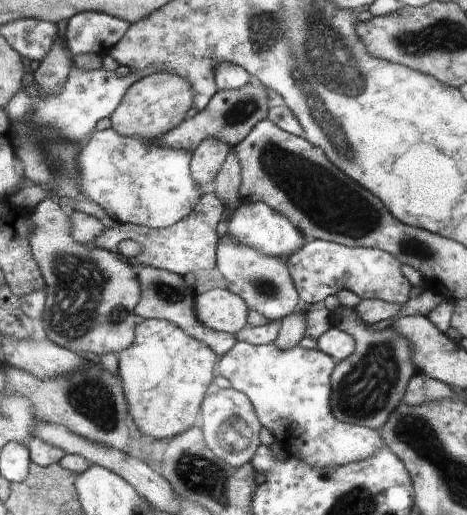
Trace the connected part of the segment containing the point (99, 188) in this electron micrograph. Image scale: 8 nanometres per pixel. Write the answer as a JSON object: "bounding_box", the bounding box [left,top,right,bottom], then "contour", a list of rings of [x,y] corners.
{"bounding_box":[79,128,205,228],"contour":[[[108,128],[95,131],[90,141],[83,143],[79,164],[82,189],[90,201],[96,201],[108,215],[120,224],[136,224],[147,228],[169,228],[188,217],[201,204],[205,189],[194,181],[192,174],[193,154],[182,148],[157,144],[154,138],[126,137]]]}

